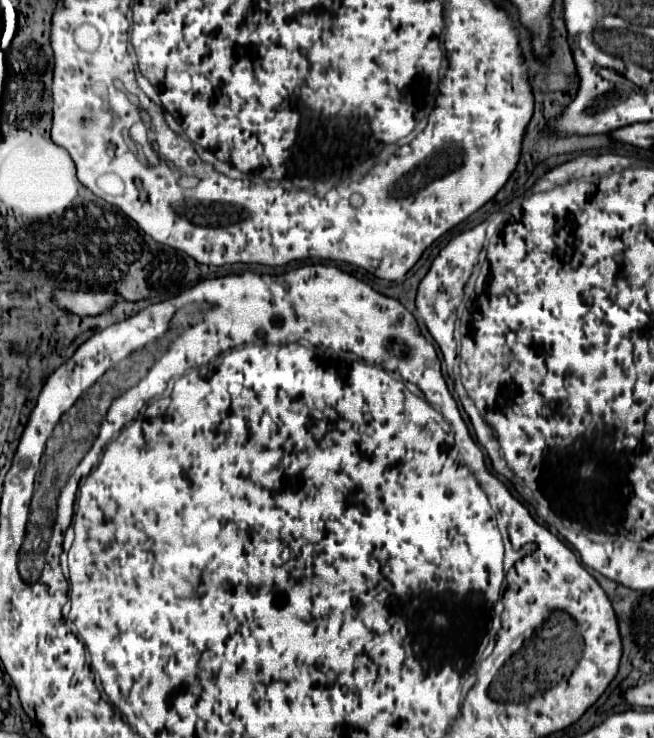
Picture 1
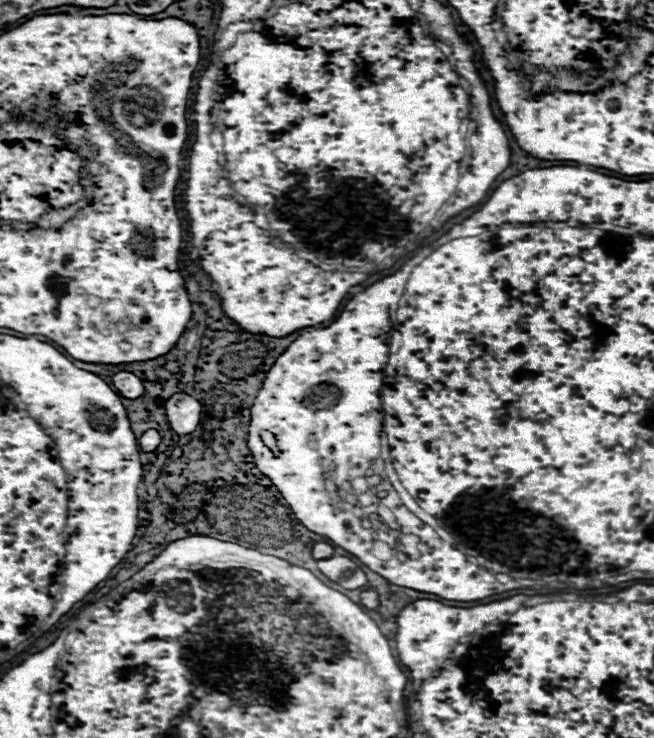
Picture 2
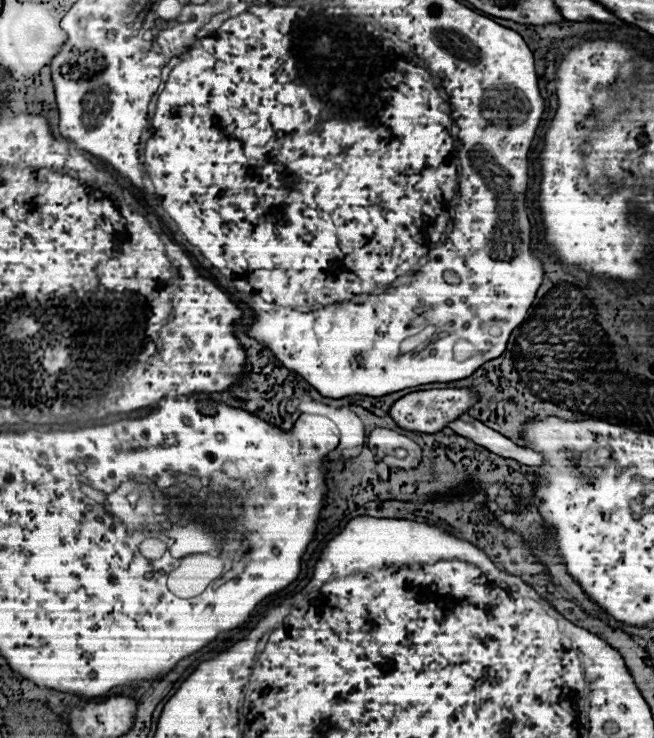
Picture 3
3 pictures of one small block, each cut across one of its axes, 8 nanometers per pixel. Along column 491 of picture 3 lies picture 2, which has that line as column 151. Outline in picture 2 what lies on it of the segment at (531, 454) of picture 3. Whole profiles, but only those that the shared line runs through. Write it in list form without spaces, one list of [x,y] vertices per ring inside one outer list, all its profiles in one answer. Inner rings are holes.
[[[146,430],[146,432],[140,436],[140,440],[138,440],[142,452],[152,452],[152,450],[156,450],[160,442],[162,442],[162,436],[160,436],[158,430]]]

